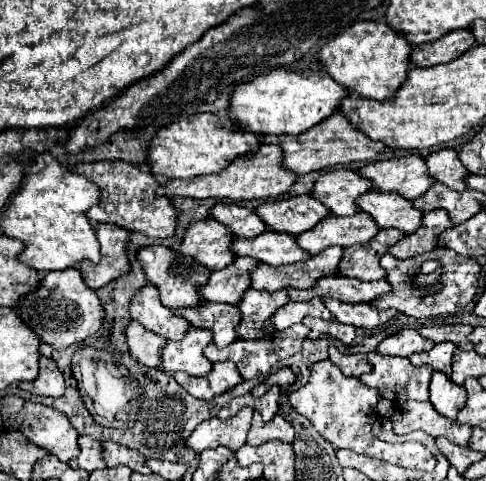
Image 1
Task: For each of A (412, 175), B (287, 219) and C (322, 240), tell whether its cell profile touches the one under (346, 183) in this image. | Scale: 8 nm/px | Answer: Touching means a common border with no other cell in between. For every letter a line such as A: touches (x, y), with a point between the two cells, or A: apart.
A: touches (366, 178)
B: touches (322, 203)
C: touches (345, 216)

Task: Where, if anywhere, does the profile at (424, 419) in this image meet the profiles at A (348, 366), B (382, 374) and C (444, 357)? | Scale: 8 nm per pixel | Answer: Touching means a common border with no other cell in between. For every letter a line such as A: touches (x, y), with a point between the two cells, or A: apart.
A: apart
B: touches (412, 399)
C: apart

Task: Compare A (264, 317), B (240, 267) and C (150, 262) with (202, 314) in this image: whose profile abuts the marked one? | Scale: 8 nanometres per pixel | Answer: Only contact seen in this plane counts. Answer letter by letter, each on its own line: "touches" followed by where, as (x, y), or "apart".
A: touches (240, 320)
B: touches (222, 303)
C: touches (190, 307)

